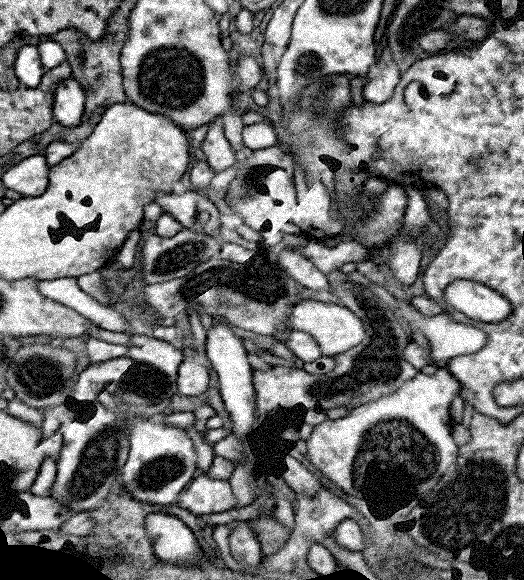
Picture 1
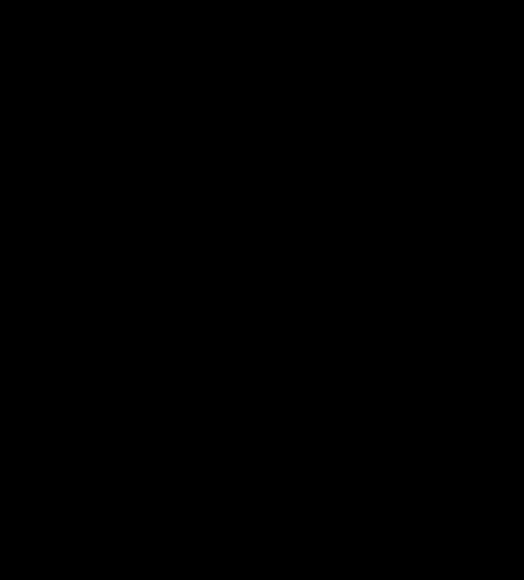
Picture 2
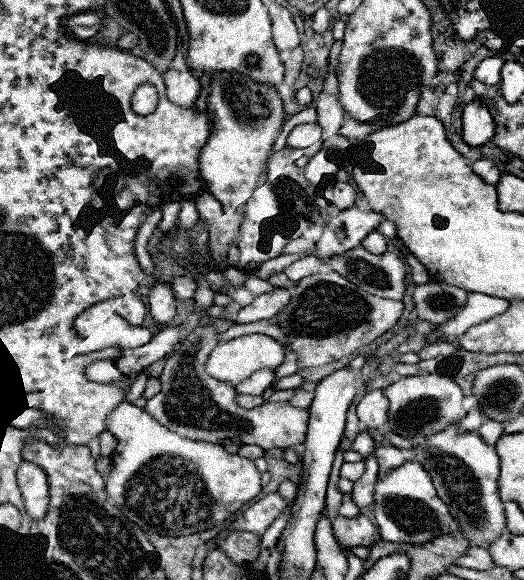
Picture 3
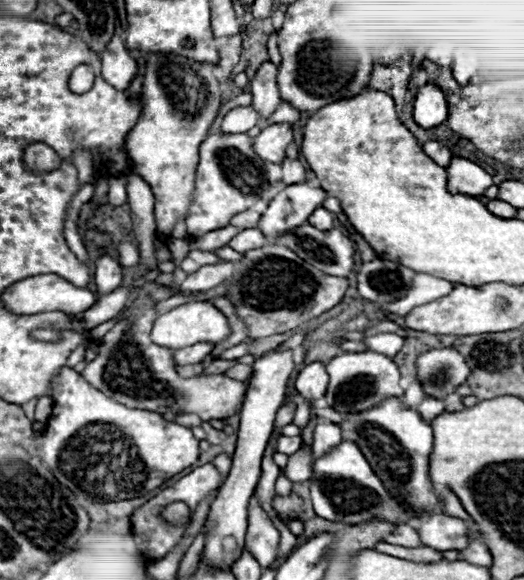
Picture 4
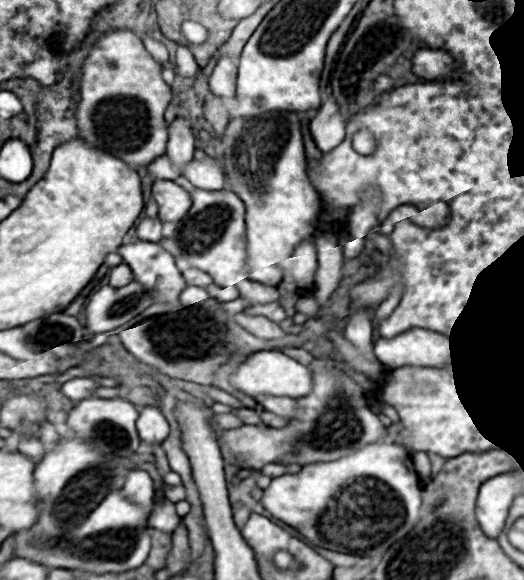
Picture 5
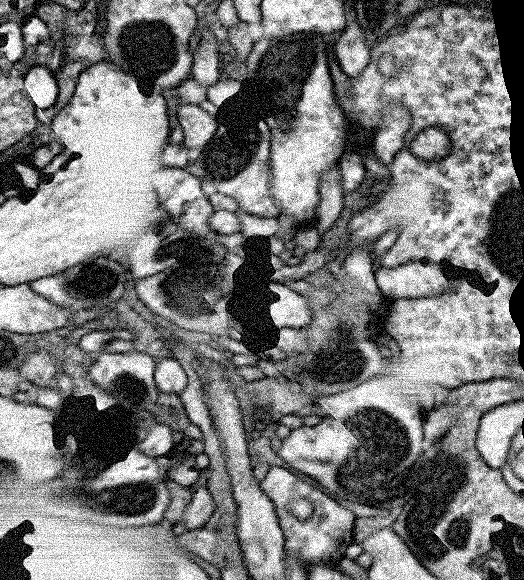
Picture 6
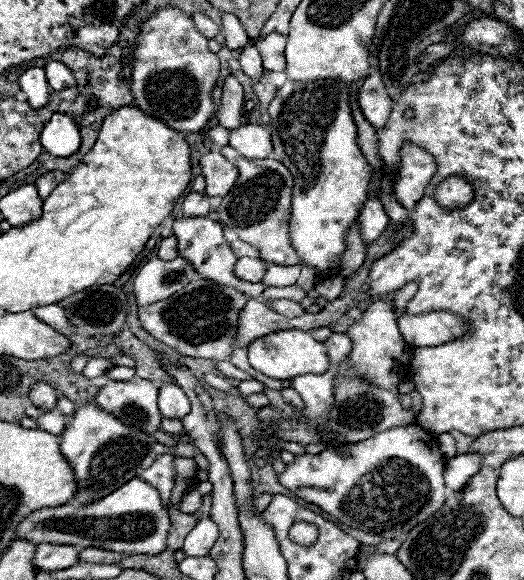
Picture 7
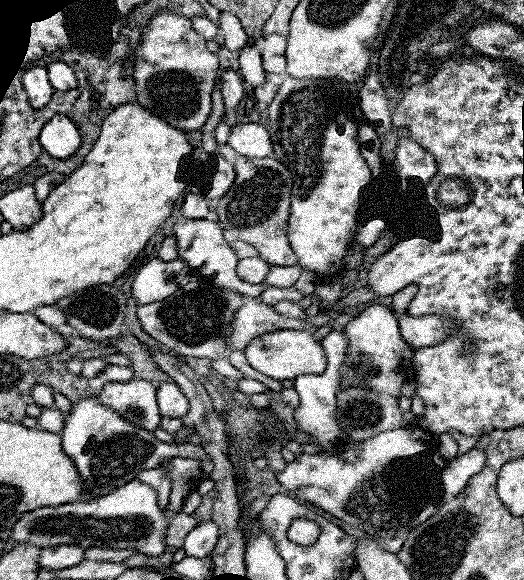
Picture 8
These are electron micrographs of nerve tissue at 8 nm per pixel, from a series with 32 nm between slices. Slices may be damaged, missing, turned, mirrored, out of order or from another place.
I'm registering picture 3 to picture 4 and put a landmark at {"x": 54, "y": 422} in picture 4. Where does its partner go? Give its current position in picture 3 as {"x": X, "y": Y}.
{"x": 117, "y": 459}

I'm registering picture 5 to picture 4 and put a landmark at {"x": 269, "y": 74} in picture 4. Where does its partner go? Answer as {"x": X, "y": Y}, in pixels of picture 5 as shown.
{"x": 177, "y": 131}

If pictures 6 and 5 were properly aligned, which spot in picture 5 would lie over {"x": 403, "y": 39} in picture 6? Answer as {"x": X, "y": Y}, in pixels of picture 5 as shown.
{"x": 378, "y": 117}

